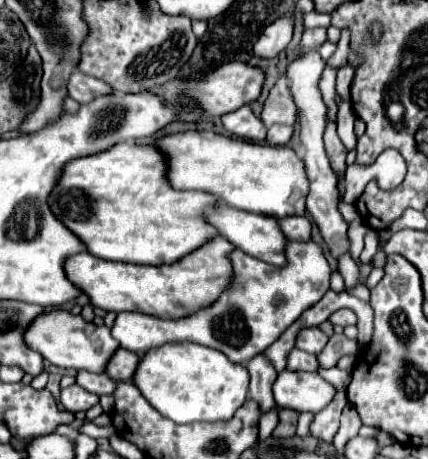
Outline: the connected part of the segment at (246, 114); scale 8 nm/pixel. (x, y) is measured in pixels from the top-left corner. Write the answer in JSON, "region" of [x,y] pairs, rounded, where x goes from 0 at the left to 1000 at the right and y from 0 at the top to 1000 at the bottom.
{"region":[[[572,227],[549,244],[535,244],[516,257],[526,283],[554,301],[568,305],[591,305],[591,309],[614,309],[624,296],[619,270],[591,248],[586,231]]]}

